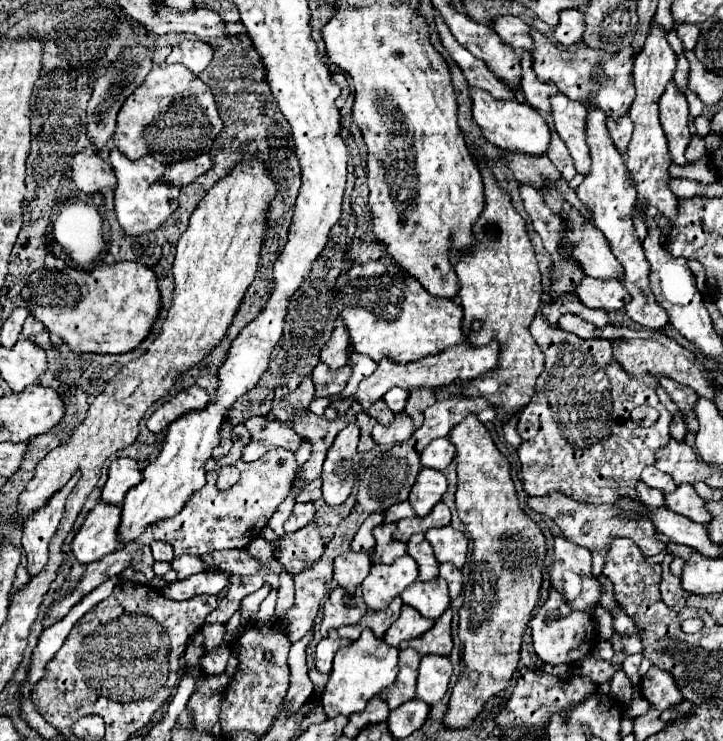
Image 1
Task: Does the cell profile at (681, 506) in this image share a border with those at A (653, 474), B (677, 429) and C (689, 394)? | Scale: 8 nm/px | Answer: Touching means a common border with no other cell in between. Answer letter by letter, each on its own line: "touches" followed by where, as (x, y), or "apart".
A: touches (671, 491)
B: apart
C: apart

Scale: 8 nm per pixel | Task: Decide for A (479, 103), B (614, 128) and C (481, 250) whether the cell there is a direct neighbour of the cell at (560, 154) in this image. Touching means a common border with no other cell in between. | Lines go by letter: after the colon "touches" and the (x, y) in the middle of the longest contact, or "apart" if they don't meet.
A: touches (548, 144)
B: apart
C: apart

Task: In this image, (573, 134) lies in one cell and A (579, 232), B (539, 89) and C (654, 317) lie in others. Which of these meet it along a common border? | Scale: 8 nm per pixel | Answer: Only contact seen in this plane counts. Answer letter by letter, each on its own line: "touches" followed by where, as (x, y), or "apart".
A: apart
B: touches (549, 101)
C: touches (586, 140)

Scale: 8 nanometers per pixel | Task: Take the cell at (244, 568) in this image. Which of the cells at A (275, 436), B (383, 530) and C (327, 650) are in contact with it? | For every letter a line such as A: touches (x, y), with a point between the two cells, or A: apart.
A: apart
B: apart
C: apart

